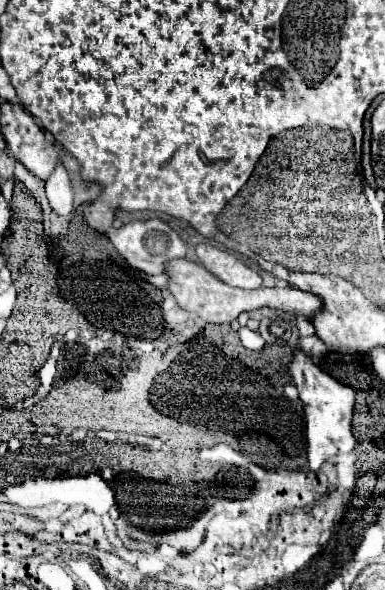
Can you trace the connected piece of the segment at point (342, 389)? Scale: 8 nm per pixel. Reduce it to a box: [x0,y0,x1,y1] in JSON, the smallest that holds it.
[289,335,355,472]

